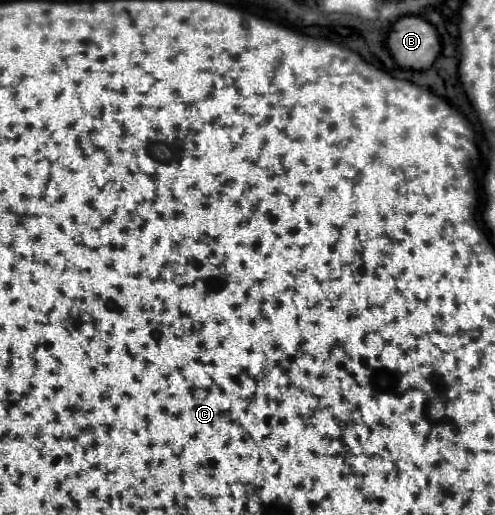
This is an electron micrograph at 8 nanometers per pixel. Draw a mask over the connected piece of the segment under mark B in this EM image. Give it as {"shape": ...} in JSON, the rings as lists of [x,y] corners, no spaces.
{"shape":[[[419,16],[399,18],[387,46],[395,62],[407,70],[429,70],[441,52],[437,30]]]}

